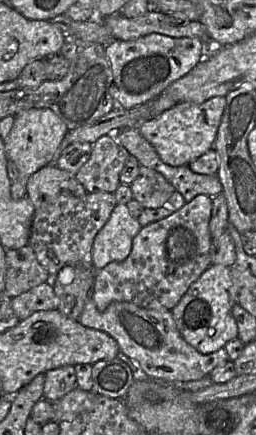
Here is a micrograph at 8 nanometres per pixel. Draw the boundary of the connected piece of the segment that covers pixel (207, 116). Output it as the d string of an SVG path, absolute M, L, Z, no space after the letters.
M224 96L212 97L202 104L181 102L143 123L139 130L164 163L170 166L189 165L214 147L225 106Z

